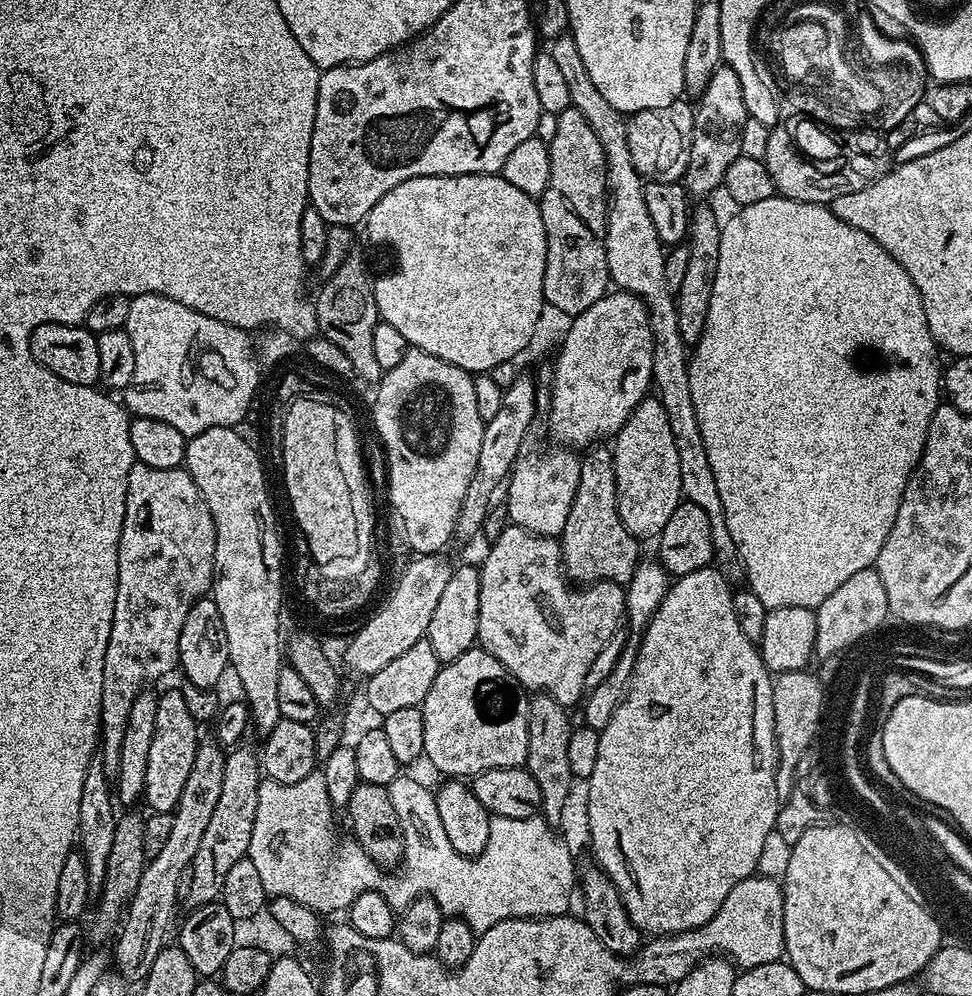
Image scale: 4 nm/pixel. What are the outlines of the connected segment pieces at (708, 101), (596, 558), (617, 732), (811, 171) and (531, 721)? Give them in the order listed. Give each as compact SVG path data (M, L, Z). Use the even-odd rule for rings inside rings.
M719 66L713 72L704 92L698 97L695 105L693 145L690 146L690 162L682 177L682 183L693 197L708 196L717 187L723 185L726 170L739 158L742 150L742 132L749 118L746 110L746 98L742 98L742 82L738 82L738 74L727 66Z
M607 443L591 445L583 453L578 474L578 490L574 494L566 526L558 539L565 575L573 583L589 584L599 580L613 580L627 585L632 580L633 572L642 556L641 545L626 530L626 526L622 526L622 518L618 514L612 450Z
M715 566L694 570L694 574L677 576L671 581L668 592L662 598L658 610L653 614L647 628L643 629L641 636L644 637L641 638L640 644L638 643L636 648L636 665L632 671L632 680L628 684L628 690L625 692L618 710L614 710L610 722L606 722L606 726L599 729L598 762L594 762L594 774L588 777L586 781L586 787L588 787L588 832L592 835L592 852L596 855L601 870L612 879L610 880L611 887L616 888L618 894L622 894L622 902L626 906L634 926L649 937L673 936L675 932L692 932L696 928L701 928L706 922L710 922L710 918L714 918L714 914L718 914L722 902L726 902L726 894L730 894L730 890L734 890L734 886L738 886L738 882L742 882L759 869L756 867L759 866L760 859L764 856L764 847L768 844L768 835L770 837L773 835L776 819L780 813L782 798L776 789L776 727L774 726L774 698L772 697L774 680L768 671L768 667L764 664L764 659L760 656L757 645L750 638L746 638L746 634L742 634L741 628L738 627L738 618L734 618L733 591L733 585L728 583L728 579Z
M773 127L766 145L763 162L766 170L770 170L770 178L779 195L785 196L788 200L828 206L834 198L842 194L854 194L854 190L864 188L864 168L852 168L852 164L844 164L844 168L840 168L840 161L837 162L836 168L828 168L824 162L809 160L800 152L796 142L790 142L793 135L791 127Z
M547 694L535 695L528 705L527 716L527 762L525 769L538 783L541 813L549 823L556 824L561 818L570 794L570 784L574 782L567 747L574 727L568 718L565 705L558 703Z

